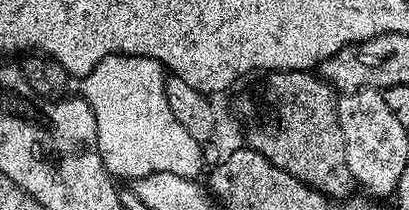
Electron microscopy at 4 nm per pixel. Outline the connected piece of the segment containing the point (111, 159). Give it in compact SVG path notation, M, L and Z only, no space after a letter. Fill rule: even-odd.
M111 55L88 75L83 76L79 94L94 109L94 125L98 127L98 149L102 153L102 161L121 180L135 181L150 173L178 173L178 177L196 179L199 171L205 170L201 144L186 133L186 125L174 117L174 109L170 109L170 101L166 97L166 68L150 57L141 55Z

